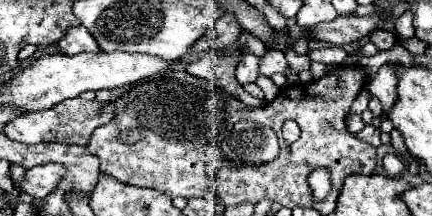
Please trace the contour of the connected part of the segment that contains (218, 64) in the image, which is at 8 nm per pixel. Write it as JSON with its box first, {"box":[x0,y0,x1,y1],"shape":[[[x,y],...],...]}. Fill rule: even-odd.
{"box":[186,50,262,106],"shape":[[[234,50],[232,54],[206,52],[206,54],[202,54],[202,58],[188,64],[186,70],[198,78],[206,78],[206,80],[214,82],[214,86],[224,88],[228,94],[234,94],[234,98],[238,98],[246,106],[262,106],[260,100],[256,100],[254,96],[244,92],[244,88],[238,84],[238,80],[234,80],[234,70],[236,70],[242,54],[244,54],[244,50]]]}

